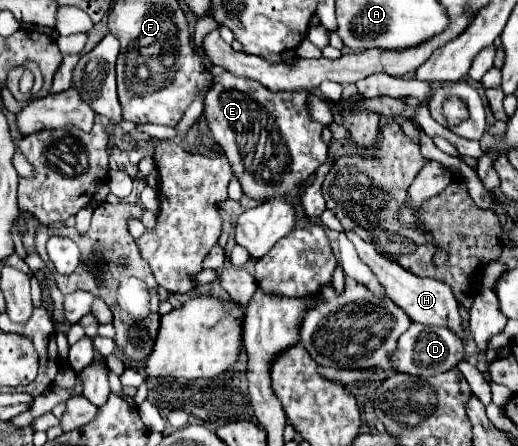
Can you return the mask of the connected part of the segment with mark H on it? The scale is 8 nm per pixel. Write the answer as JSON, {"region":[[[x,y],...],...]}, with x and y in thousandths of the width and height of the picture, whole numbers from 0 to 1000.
{"region":[[[668,520],[672,538],[683,547],[695,583],[703,592],[714,596],[714,605],[730,619],[730,632],[741,637],[745,646],[745,659],[749,668],[768,682],[799,722],[811,722],[811,726],[826,726],[826,731],[857,731],[857,735],[869,735],[888,762],[900,762],[900,749],[896,749],[896,726],[892,726],[892,709],[888,709],[888,691],[884,691],[884,677],[873,659],[873,646],[857,632],[846,632],[846,628],[834,628],[834,623],[811,623],[788,605],[780,605],[776,596],[768,596],[761,583],[749,583],[745,574],[730,570],[722,547],[710,547],[703,543],[695,529],[687,529],[683,520]]]}

